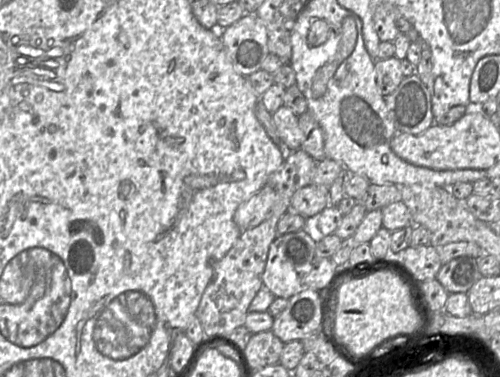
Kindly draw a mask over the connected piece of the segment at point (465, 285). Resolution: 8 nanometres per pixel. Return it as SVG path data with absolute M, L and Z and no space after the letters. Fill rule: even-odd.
M458 257L443 264L436 275L437 281L449 293L467 293L483 277L473 257Z

